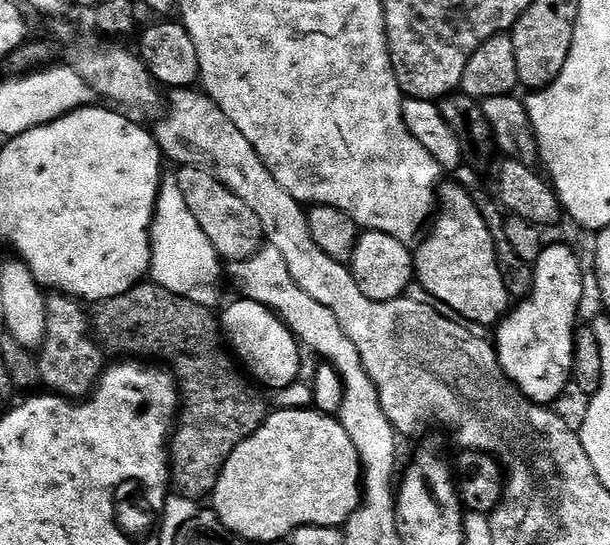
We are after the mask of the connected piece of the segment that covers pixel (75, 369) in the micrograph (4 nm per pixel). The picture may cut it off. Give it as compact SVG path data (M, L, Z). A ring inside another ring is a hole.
M53 292L46 297L45 316L45 338L36 355L41 385L46 391L63 398L84 399L96 387L107 366L106 355L93 336L90 315L78 299Z

